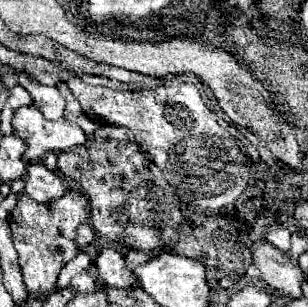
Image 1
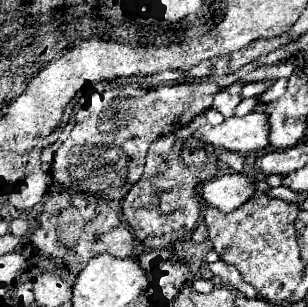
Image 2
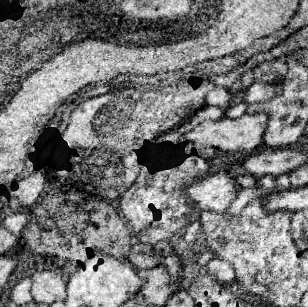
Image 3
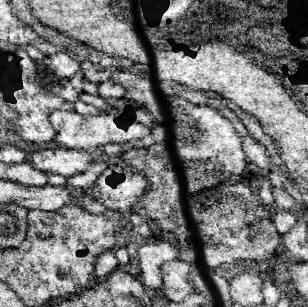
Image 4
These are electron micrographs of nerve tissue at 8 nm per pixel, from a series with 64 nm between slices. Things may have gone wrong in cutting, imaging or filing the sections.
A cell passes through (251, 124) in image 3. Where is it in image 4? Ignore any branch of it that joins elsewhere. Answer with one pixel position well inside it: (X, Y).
(77, 133)

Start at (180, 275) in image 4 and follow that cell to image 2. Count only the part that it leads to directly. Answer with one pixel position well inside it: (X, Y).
(165, 282)

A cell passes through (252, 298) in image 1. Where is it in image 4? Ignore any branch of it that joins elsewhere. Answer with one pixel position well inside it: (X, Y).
(245, 289)

